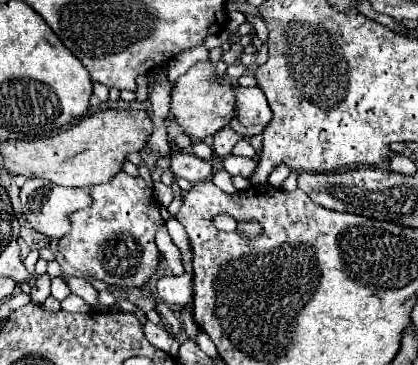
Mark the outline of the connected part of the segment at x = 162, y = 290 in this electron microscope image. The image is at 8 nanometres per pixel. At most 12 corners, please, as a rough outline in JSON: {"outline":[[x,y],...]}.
{"outline":[[164,276],[156,284],[166,304],[192,300],[192,276]]}

